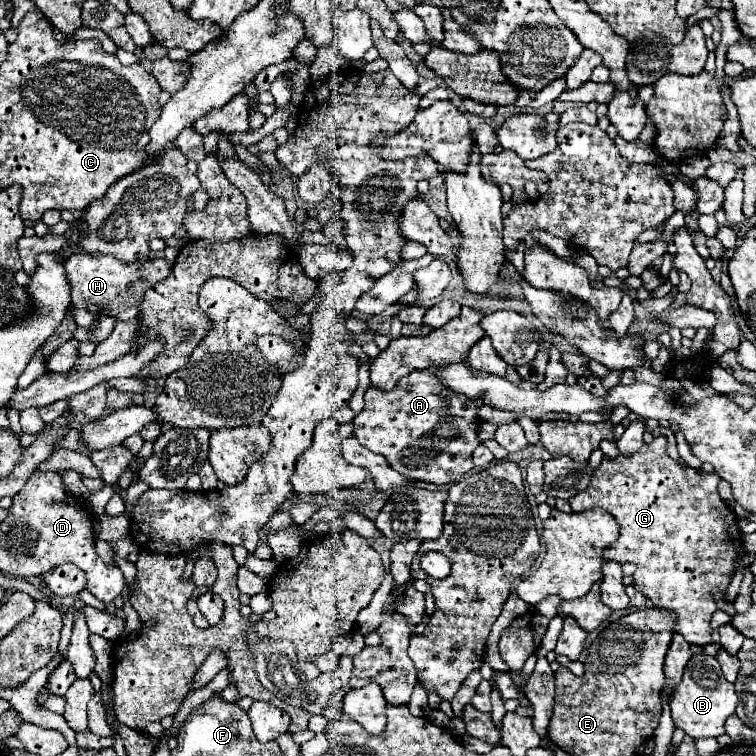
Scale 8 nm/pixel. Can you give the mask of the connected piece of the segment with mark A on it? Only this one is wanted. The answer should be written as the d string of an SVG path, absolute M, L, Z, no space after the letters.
M432 365L408 373L392 391L368 387L364 393L364 411L354 417L354 435L366 449L384 455L388 465L400 475L412 481L448 485L456 483L474 467L472 451L480 445L478 409L482 401L466 401L466 397L446 393L432 373L436 369Z

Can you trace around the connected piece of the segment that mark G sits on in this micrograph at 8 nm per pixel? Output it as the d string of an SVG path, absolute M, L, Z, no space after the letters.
M654 437L650 443L644 443L634 457L616 457L606 459L594 471L590 485L574 495L568 503L574 513L586 511L590 507L602 507L612 513L620 525L618 541L606 549L604 559L616 563L634 563L638 567L636 589L653 603L654 607L672 609L678 615L674 631L680 633L690 645L708 645L712 643L710 619L718 611L716 601L710 595L710 587L726 589L730 585L730 573L734 561L744 555L742 551L742 533L738 529L736 515L718 495L718 475L700 475L692 467L682 467L672 461L666 453L666 437Z

